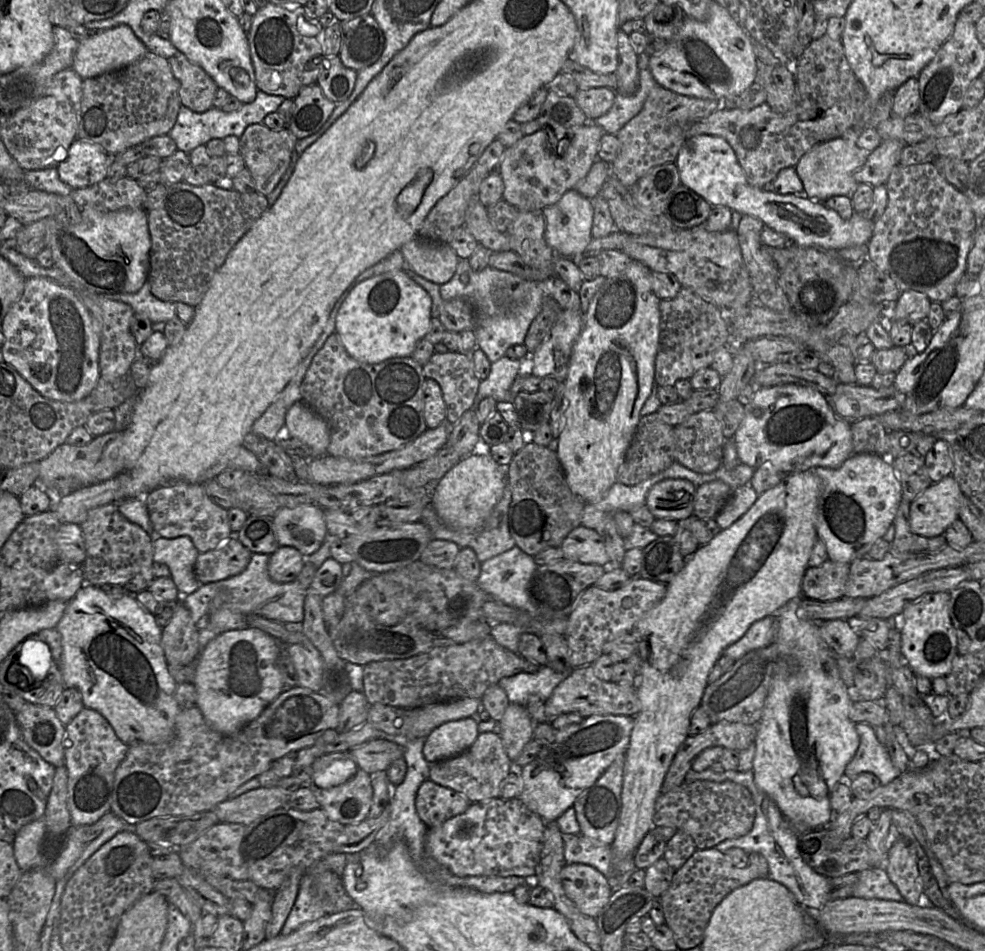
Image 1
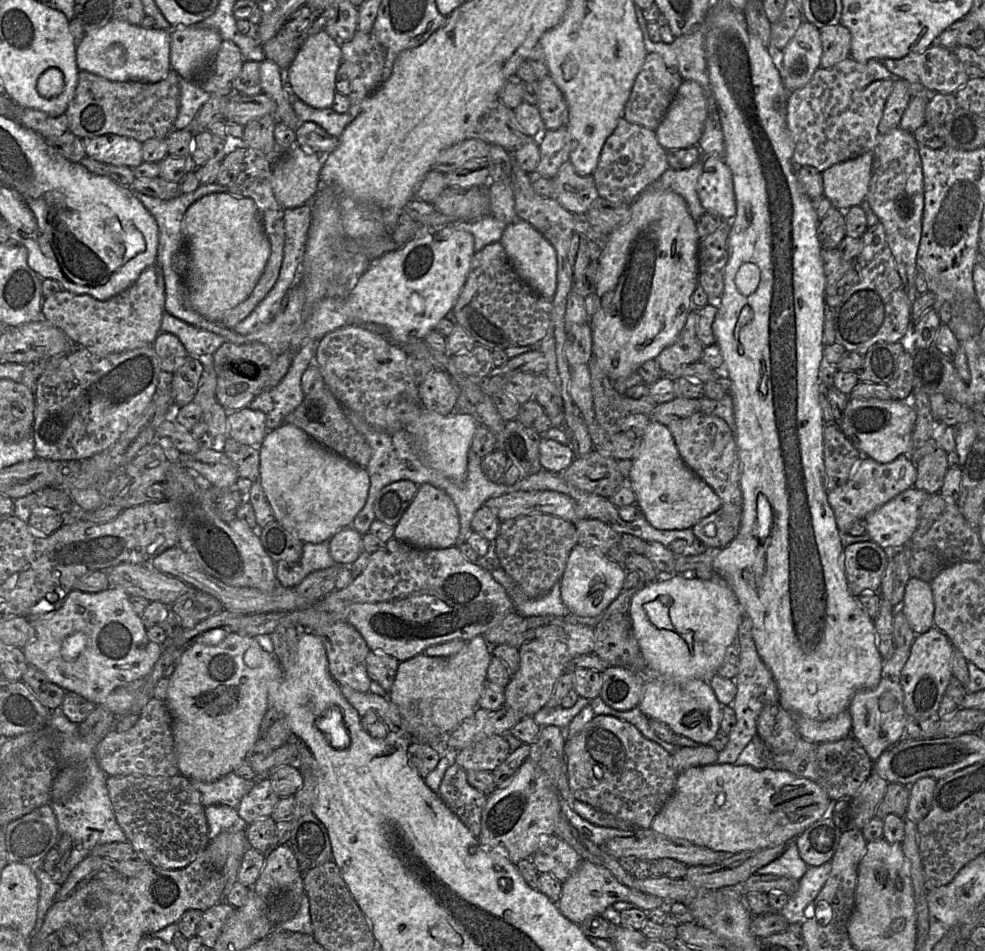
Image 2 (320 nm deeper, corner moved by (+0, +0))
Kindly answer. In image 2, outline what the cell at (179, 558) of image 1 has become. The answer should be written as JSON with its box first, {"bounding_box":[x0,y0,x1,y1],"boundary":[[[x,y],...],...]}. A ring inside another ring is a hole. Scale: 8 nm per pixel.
{"bounding_box":[22,587,163,717],"boundary":[[[109,587],[108,589],[96,593],[81,592],[79,590],[72,590],[65,598],[63,604],[54,613],[39,616],[30,619],[30,623],[35,631],[34,639],[29,642],[25,647],[22,648],[22,652],[25,656],[27,663],[30,666],[34,666],[45,674],[48,680],[59,687],[61,687],[66,692],[74,692],[86,700],[94,703],[96,706],[102,706],[108,708],[113,712],[116,717],[123,717],[130,714],[130,708],[144,686],[147,678],[149,677],[155,663],[160,658],[163,646],[152,642],[147,637],[146,628],[140,618],[137,615],[129,602],[130,594],[123,588],[120,587]]]}

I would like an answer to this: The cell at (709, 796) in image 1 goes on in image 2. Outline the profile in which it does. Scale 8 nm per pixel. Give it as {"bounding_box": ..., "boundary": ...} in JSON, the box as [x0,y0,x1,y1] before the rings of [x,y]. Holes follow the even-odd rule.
{"bounding_box":[566,715,677,829],"boundary":[[[597,715],[566,741],[569,787],[577,801],[610,814],[638,829],[648,829],[674,791],[677,774],[671,755],[632,724]]]}

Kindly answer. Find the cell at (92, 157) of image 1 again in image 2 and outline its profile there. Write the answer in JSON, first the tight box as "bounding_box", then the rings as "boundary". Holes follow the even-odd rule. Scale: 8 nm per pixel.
{"bounding_box":[82,134,143,168],"boundary":[[[105,134],[93,138],[83,138],[82,143],[88,157],[104,164],[135,168],[143,161],[143,143],[134,138]]]}

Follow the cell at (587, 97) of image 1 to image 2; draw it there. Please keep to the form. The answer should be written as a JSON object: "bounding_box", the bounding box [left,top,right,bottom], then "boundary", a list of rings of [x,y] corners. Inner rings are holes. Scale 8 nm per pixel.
{"bounding_box":[536,75,568,131],"boundary":[[[550,75],[539,81],[539,94],[536,106],[544,123],[544,131],[557,130],[566,126],[568,106],[562,92]]]}

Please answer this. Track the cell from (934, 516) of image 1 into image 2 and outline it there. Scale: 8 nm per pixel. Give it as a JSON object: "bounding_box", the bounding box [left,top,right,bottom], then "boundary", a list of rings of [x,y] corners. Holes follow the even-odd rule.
{"bounding_box":[866,486,929,548],"boundary":[[[915,486],[901,492],[866,516],[866,533],[881,548],[902,546],[918,525],[919,510],[929,493]]]}

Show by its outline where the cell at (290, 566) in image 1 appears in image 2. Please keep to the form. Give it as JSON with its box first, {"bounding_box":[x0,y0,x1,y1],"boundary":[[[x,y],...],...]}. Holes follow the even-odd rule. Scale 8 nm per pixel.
{"bounding_box":[329,526,363,566],"boundary":[[[348,526],[329,539],[329,552],[336,564],[351,566],[363,552],[362,537]]]}

